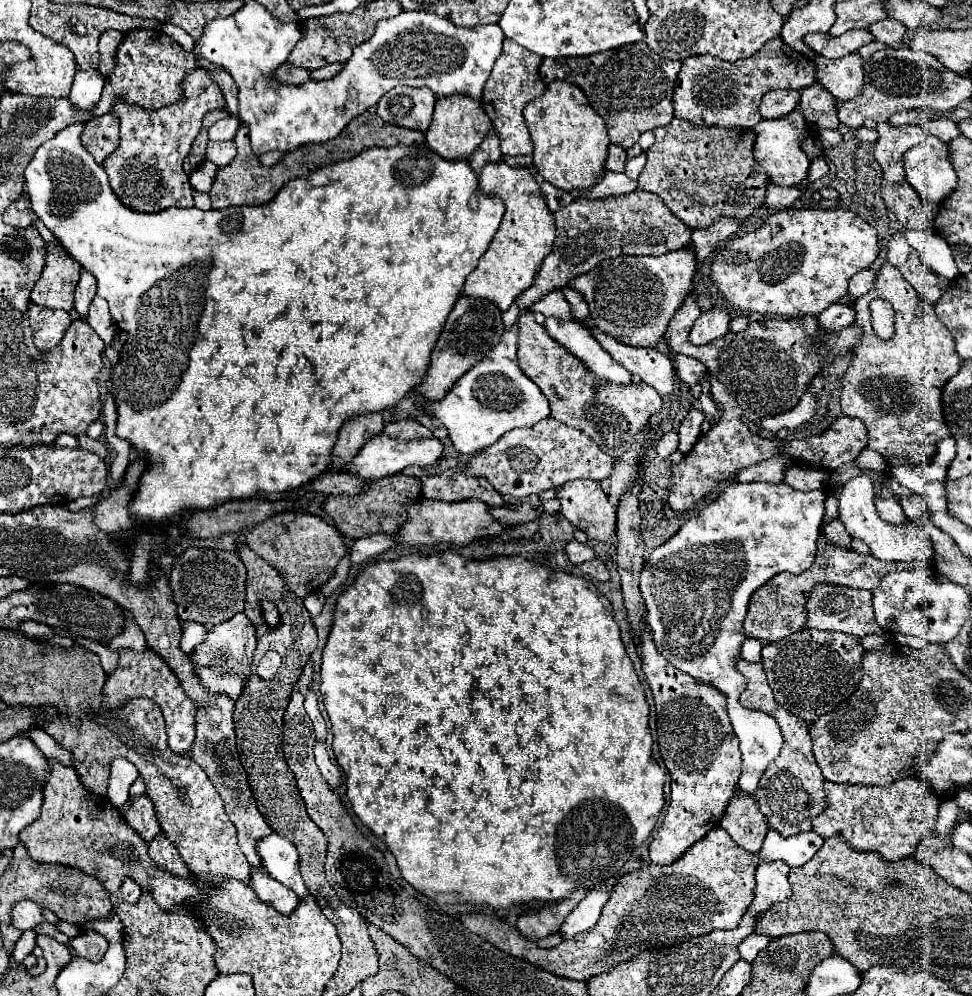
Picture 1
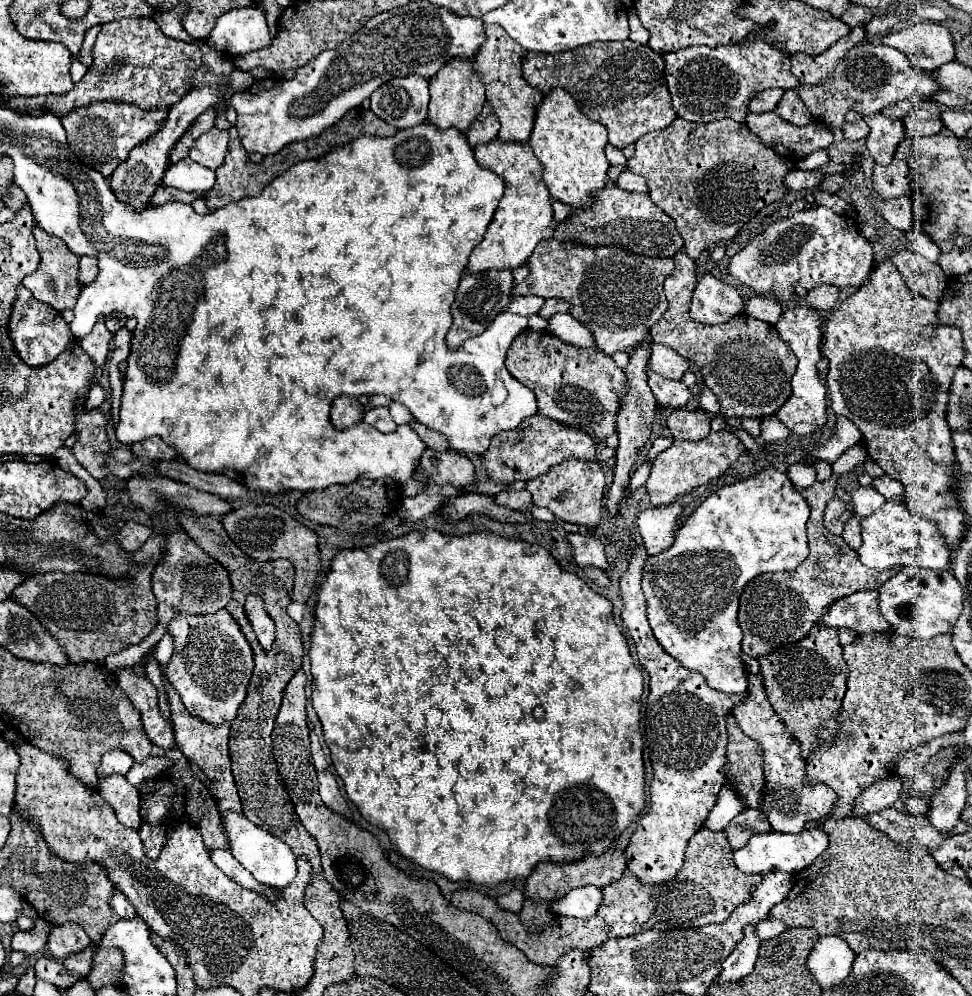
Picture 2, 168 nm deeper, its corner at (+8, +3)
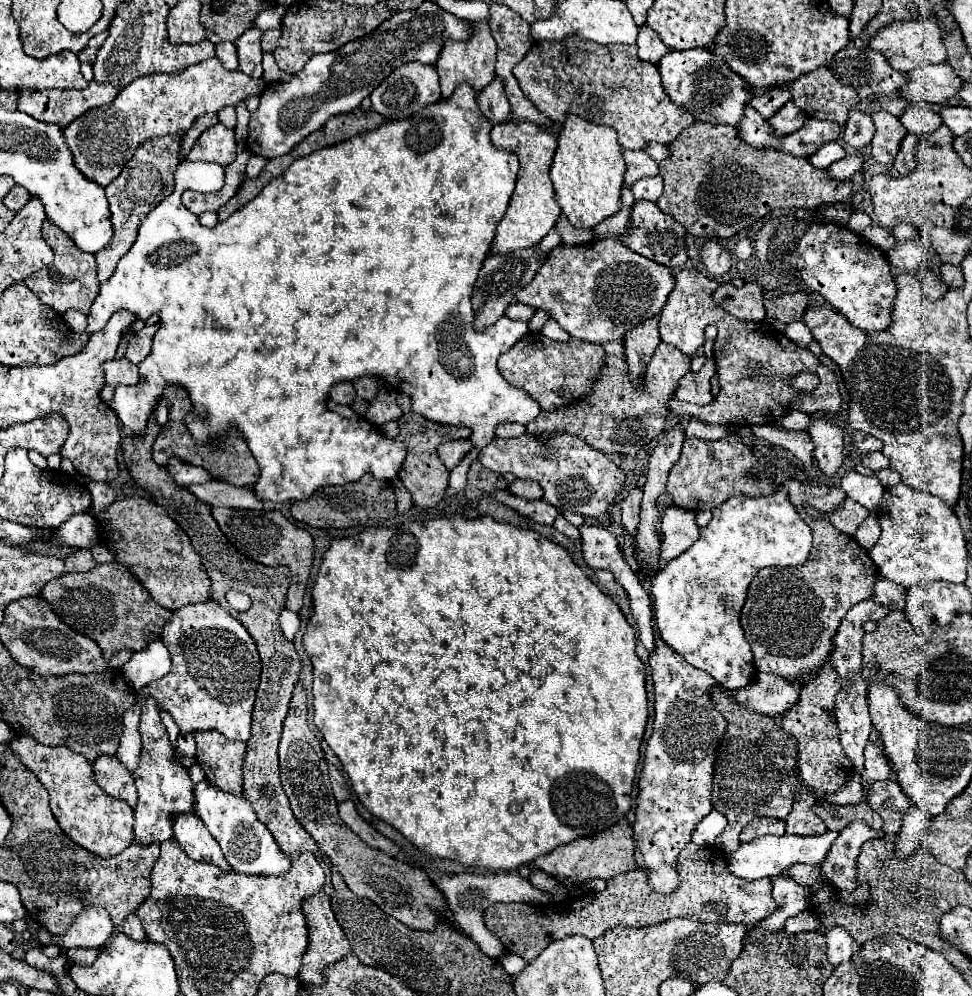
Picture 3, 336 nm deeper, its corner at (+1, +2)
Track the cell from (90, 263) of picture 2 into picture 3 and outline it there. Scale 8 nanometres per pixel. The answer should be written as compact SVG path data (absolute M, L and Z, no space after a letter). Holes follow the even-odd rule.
M165 135L165 137L149 139L147 143L139 145L139 149L133 153L133 159L123 167L121 175L115 181L111 181L111 185L105 187L115 237L105 249L95 253L99 281L107 281L113 275L117 261L129 251L129 247L137 239L139 223L149 215L151 209L155 209L161 203L163 197L171 195L173 173L175 173L175 167L179 165L181 137L183 135Z

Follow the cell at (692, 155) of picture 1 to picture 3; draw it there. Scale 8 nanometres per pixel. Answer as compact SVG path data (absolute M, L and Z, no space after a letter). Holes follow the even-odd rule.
M695 123L695 125L687 127L687 129L683 129L683 131L677 135L677 139L667 145L667 151L669 151L669 155L659 163L659 175L661 175L663 181L665 181L665 189L663 189L663 195L657 199L657 207L659 207L663 213L675 217L675 219L687 229L687 233L693 235L693 237L701 237L701 239L709 239L709 237L711 237L711 239L717 239L717 241L727 241L727 239L731 239L733 235L737 235L741 229L751 227L753 223L757 223L759 219L763 219L765 215L769 215L773 209L787 209L787 207L819 209L819 205L823 205L823 203L835 203L835 201L851 203L851 183L849 183L849 181L847 181L847 183L843 183L843 181L839 183L839 181L827 177L825 171L811 167L811 163L809 163L807 159L791 157L789 153L781 153L781 151L777 151L777 149L755 149L755 147L747 145L747 143L739 137L737 127L731 127L731 125L717 125L717 127L715 127L715 125L707 125L707 123Z

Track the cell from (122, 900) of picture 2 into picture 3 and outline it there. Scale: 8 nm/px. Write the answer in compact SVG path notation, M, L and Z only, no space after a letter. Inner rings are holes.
M131 913L125 917L125 923L121 925L121 931L127 933L131 939L143 939L145 937L145 931L143 931L143 925L141 925L141 919Z

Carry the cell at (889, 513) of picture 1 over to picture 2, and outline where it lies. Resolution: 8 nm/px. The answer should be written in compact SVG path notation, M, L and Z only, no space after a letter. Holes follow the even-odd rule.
M854 484L852 490L848 490L848 494L852 496L854 510L860 516L868 516L868 514L876 512L886 502L886 498L880 492L876 492L874 486L858 486L856 488L856 484Z

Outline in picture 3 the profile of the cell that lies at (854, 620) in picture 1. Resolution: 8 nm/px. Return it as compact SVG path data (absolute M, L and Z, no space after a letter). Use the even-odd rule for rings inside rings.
M879 577L875 583L875 591L871 597L875 603L887 607L887 609L899 609L903 611L905 605L905 589L901 585L895 585L893 581L887 581L885 577Z

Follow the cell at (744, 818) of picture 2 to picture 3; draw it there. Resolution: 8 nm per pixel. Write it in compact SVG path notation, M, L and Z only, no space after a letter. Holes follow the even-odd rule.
M757 817L743 829L741 843L749 843L763 835L783 835L783 833L785 833L785 821L771 817Z

